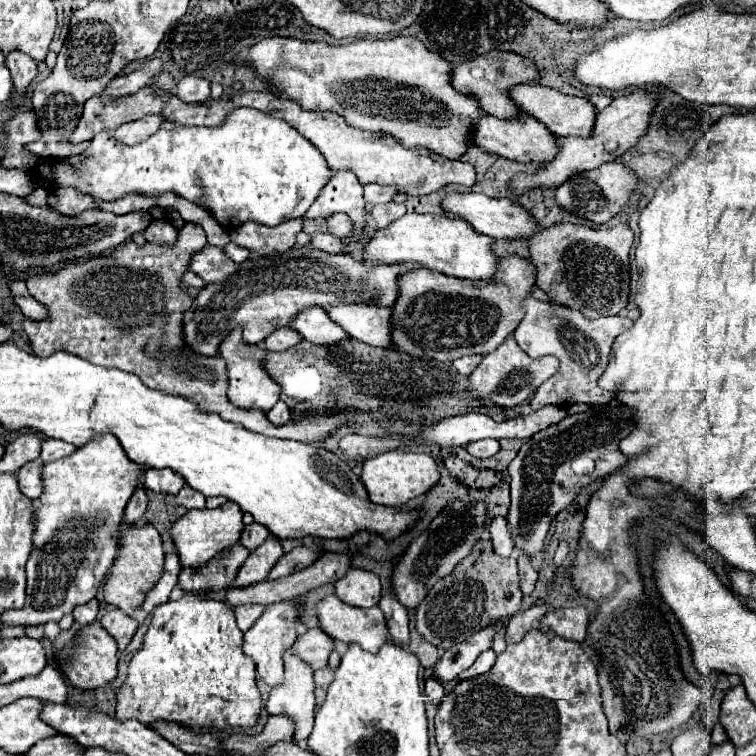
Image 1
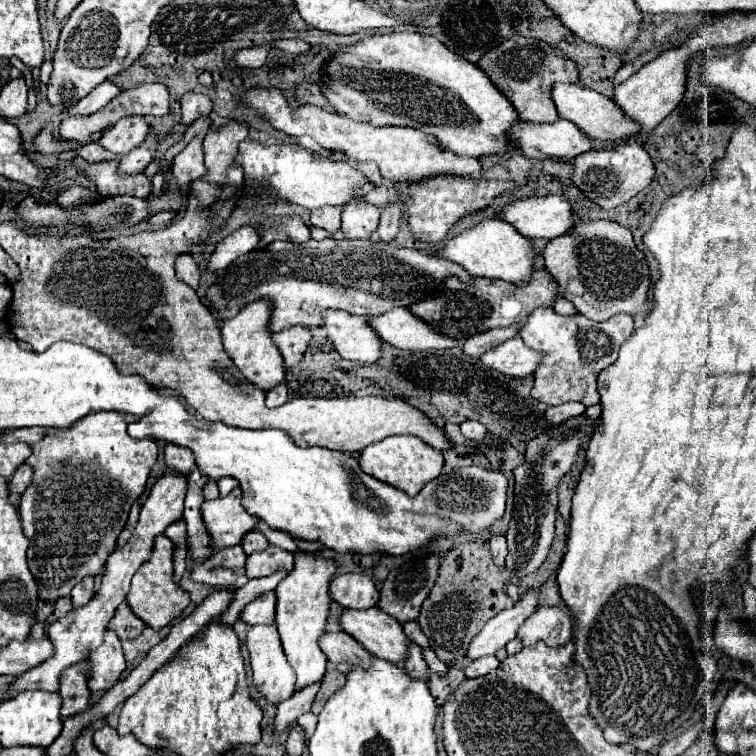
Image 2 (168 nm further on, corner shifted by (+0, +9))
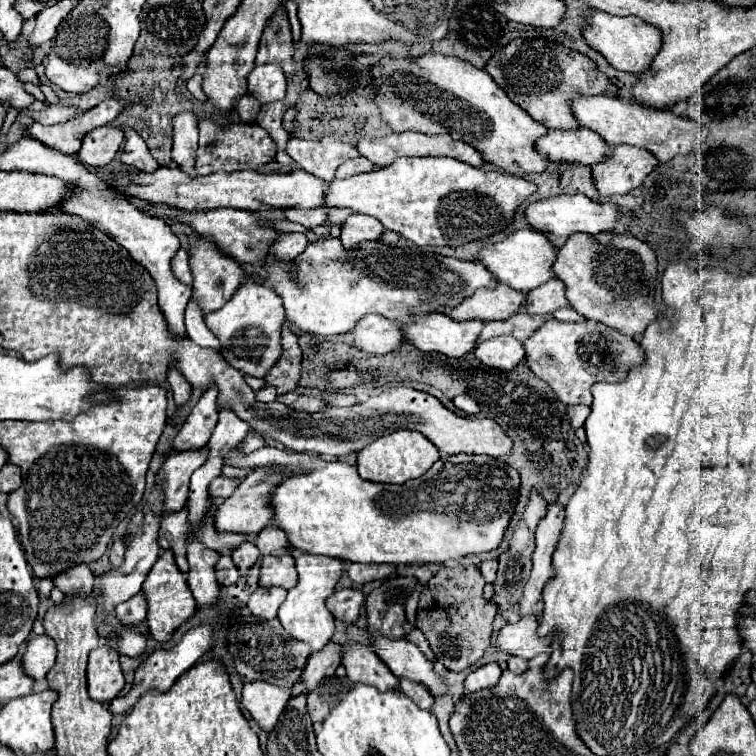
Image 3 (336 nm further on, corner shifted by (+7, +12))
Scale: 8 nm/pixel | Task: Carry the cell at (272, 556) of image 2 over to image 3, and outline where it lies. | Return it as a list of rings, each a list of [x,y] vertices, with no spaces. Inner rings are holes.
[[[291,554],[263,558],[259,586],[281,586],[291,590],[293,584],[297,584],[297,572],[295,572],[295,558]]]

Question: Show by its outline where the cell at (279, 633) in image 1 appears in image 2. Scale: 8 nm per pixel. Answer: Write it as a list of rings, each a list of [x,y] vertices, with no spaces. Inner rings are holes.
[[[252,625],[246,633],[244,639],[248,653],[250,653],[250,665],[254,671],[254,683],[260,689],[260,693],[270,701],[270,703],[280,703],[288,697],[294,695],[294,669],[290,667],[290,663],[286,661],[286,655],[282,651],[282,643],[278,639],[278,631],[276,625]]]

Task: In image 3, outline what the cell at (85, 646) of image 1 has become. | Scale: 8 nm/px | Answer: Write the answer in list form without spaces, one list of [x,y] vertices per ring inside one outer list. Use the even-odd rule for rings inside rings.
[[[107,644],[95,648],[89,654],[87,666],[89,696],[101,704],[111,702],[125,686],[125,678],[119,666],[119,654],[111,652]]]

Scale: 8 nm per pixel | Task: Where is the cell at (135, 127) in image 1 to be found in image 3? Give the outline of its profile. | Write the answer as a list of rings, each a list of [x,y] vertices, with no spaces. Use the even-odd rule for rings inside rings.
[[[111,124],[101,126],[95,132],[91,132],[89,136],[85,136],[83,146],[77,154],[79,162],[85,166],[103,168],[115,158],[123,140],[125,140],[125,136],[123,136],[121,128],[115,128]]]

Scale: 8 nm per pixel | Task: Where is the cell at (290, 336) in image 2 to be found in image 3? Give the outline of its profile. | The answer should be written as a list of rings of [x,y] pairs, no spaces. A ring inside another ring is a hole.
[[[285,326],[283,328],[283,352],[275,366],[265,374],[265,386],[273,386],[277,396],[283,396],[297,388],[301,376],[301,348],[297,344],[297,336]]]

